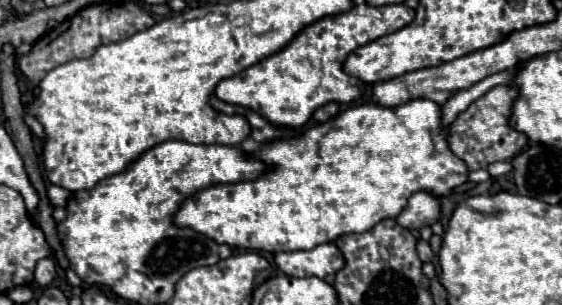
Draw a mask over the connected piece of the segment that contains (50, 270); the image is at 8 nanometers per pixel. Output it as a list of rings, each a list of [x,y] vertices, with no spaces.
[[[44,259],[44,261],[40,261],[40,263],[36,265],[36,271],[34,271],[34,285],[36,285],[38,289],[44,289],[44,287],[48,287],[48,285],[52,283],[54,275],[56,275],[56,269],[54,269],[52,259]]]

